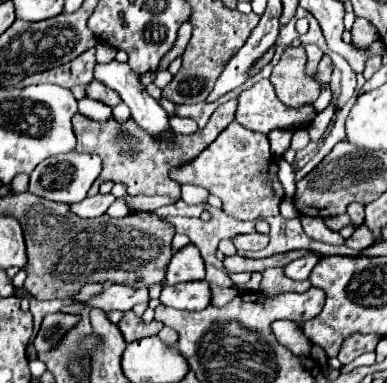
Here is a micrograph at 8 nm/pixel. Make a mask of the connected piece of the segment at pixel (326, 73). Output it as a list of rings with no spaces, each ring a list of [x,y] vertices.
[[[325,54],[325,56],[323,56],[323,66],[319,66],[319,72],[317,72],[315,80],[317,80],[319,84],[329,82],[329,78],[331,78],[331,70],[333,70],[333,66],[331,66],[331,58]]]

